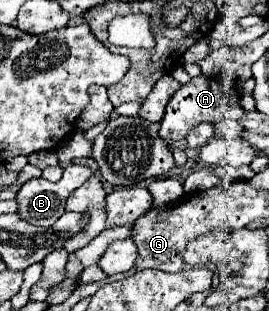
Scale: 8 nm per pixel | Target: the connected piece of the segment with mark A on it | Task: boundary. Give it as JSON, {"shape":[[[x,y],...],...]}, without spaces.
{"shape":[[[199,75],[199,77],[191,79],[187,85],[183,85],[179,89],[179,93],[175,93],[171,97],[171,101],[167,105],[167,111],[165,111],[165,117],[161,119],[159,135],[167,143],[181,141],[181,139],[187,137],[187,133],[195,125],[199,125],[203,121],[209,121],[215,127],[215,135],[221,135],[225,139],[237,139],[237,137],[241,139],[243,128],[239,123],[239,119],[243,115],[244,110],[239,105],[239,100],[233,81],[223,81],[219,77]]]}

